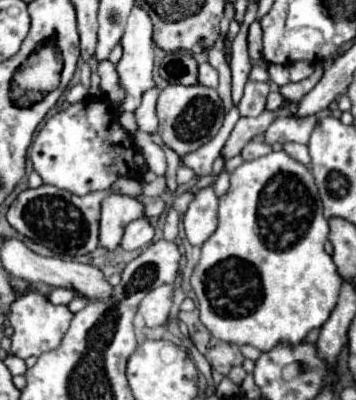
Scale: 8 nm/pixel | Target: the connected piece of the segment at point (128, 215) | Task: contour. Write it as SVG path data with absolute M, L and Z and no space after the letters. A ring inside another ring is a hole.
M111 194L103 200L101 226L99 226L99 246L105 250L115 250L123 238L125 226L143 216L143 206L133 196Z

